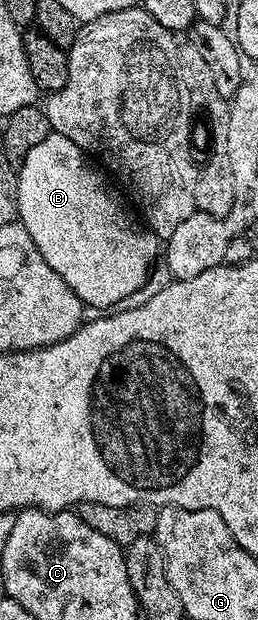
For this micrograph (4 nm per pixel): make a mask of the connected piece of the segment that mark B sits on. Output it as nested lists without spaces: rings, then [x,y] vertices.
[[[52,133],[28,152],[17,172],[18,219],[22,227],[28,229],[32,241],[36,241],[40,257],[60,273],[64,285],[80,297],[83,305],[114,309],[124,297],[132,297],[146,286],[146,278],[156,263],[154,258],[160,255],[160,240],[125,202],[118,200],[117,193],[106,184],[107,176],[91,162],[86,152],[68,141],[68,137]]]

